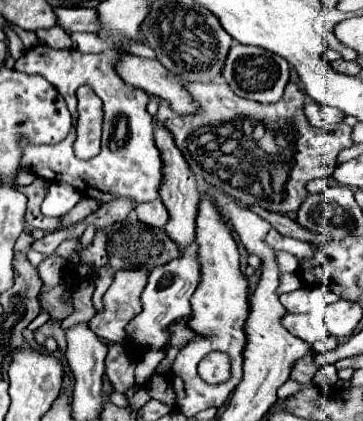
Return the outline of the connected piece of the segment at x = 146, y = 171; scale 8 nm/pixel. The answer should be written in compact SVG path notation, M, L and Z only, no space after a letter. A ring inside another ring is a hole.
M36 45L28 49L18 61L16 69L32 71L46 77L62 97L66 97L68 109L73 117L70 135L52 145L22 145L20 167L32 171L44 181L64 181L70 183L80 195L94 199L98 205L110 203L118 197L130 199L134 205L158 199L158 189L162 181L162 157L154 145L154 121L146 111L148 95L140 89L120 83L112 75L112 59L116 59L116 49L100 55L84 55L78 49L50 49L46 45ZM78 85L90 85L92 91L104 101L104 131L102 131L102 151L90 161L76 159L72 146L76 138L78 119L76 90Z

